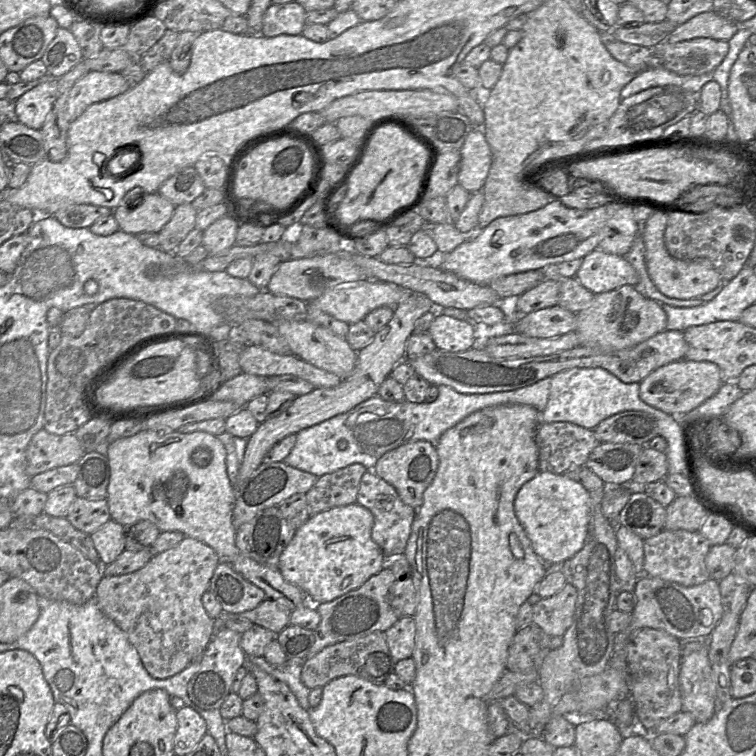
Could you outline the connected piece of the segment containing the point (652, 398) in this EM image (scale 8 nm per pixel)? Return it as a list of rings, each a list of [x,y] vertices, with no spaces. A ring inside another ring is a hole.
[[[681,359],[657,368],[639,382],[639,396],[650,406],[681,417],[713,396],[723,383],[724,378],[717,364]]]

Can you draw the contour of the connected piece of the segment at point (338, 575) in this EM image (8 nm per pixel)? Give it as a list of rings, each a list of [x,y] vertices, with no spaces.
[[[357,502],[311,516],[281,553],[280,573],[287,582],[302,589],[313,604],[330,602],[359,588],[388,563],[371,537],[373,523],[371,511]]]

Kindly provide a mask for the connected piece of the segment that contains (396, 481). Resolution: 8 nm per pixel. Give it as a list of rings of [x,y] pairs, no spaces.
[[[414,441],[386,452],[376,462],[373,471],[381,479],[392,485],[401,500],[416,510],[423,503],[423,494],[433,482],[439,465],[435,443]]]

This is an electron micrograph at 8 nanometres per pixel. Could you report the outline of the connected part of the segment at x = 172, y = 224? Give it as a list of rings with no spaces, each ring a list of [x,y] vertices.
[[[192,203],[175,207],[171,219],[159,231],[159,247],[166,252],[174,252],[187,234],[195,228],[198,211]]]

